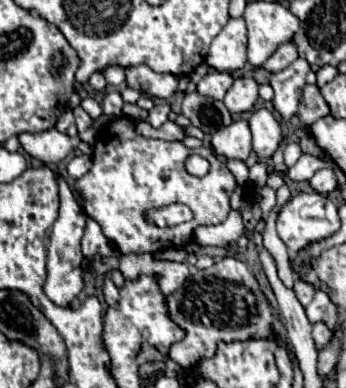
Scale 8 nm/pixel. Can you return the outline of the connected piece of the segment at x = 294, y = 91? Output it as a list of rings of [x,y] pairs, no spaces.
[[[297,58],[289,68],[271,74],[271,86],[275,90],[273,96],[273,108],[279,112],[283,120],[291,120],[297,112],[301,90],[305,86],[305,76],[309,72],[309,62],[303,58]]]

